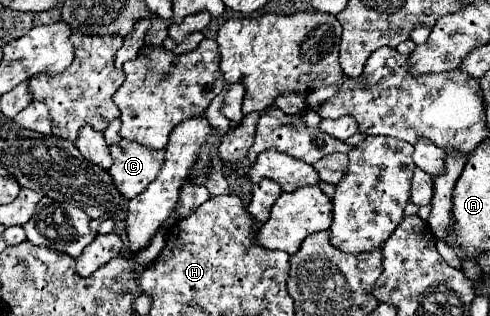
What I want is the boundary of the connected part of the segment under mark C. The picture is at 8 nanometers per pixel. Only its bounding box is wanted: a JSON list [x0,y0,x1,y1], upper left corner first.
[109,140,165,198]

